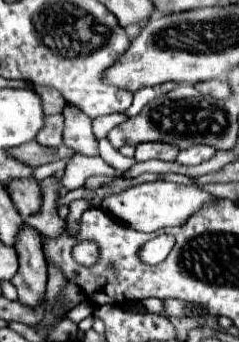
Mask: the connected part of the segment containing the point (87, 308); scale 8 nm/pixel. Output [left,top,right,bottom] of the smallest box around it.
[66,303,94,323]

